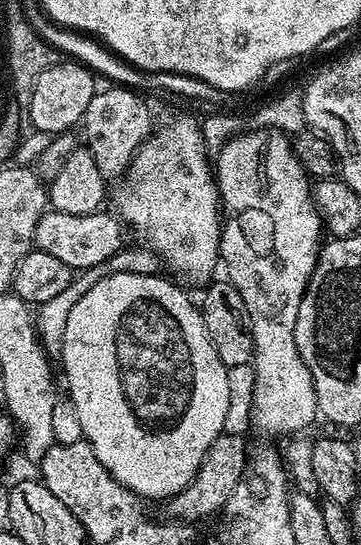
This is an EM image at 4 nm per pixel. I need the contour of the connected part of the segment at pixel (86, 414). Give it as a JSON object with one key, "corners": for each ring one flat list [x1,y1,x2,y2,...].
{"corners":[[156,273,112,274,99,280,99,284,95,284,87,292,87,296,83,296,79,300,79,304,75,304,71,308,71,316,67,316,59,355,61,366,65,369,65,382,69,385,67,398,73,403,74,410,78,414,82,439,89,443,89,447,93,449,93,455,97,457,103,468,107,468,110,476,142,500,148,500,148,498,168,500,183,488,187,488,187,484,196,476,198,468,203,464,211,444,223,432,230,399,228,380,231,377,231,370,219,360,219,356,205,331,200,309,195,305,194,299,192,302,180,290,182,287,176,281,170,280,168,277,165,277,166,279,159,277]]}

